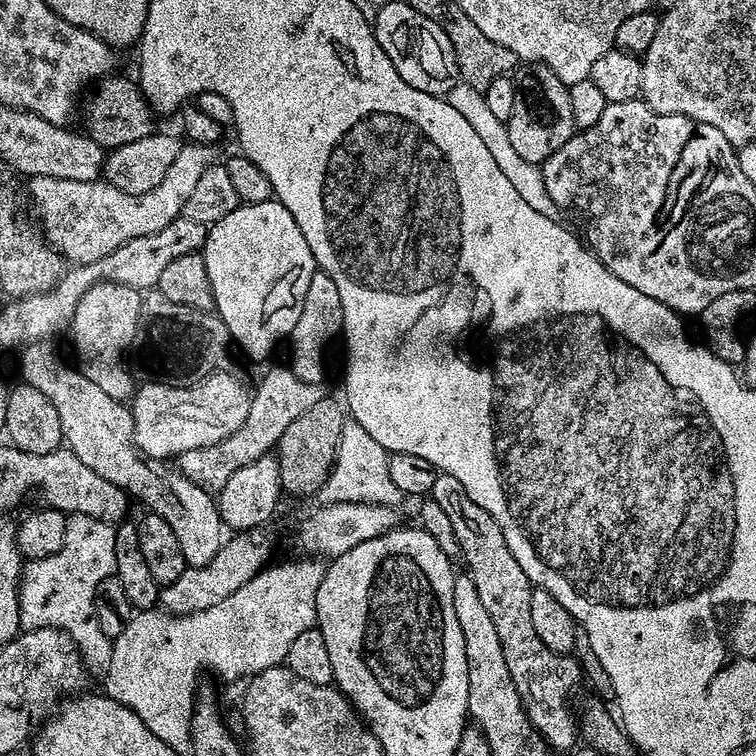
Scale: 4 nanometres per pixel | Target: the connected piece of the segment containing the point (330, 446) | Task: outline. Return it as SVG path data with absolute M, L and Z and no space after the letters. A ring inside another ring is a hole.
M327 398L311 406L300 418L295 418L274 449L274 457L280 471L280 487L292 496L308 496L319 493L320 487L332 472L336 451L342 438L345 409L339 399Z

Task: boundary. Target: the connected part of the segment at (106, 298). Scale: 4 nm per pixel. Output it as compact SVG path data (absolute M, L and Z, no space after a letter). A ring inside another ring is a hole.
M103 280L90 286L74 310L70 325L72 348L76 351L75 367L90 382L94 382L110 398L124 402L133 395L132 376L123 368L124 351L137 339L140 330L140 305L142 296L139 291L113 280Z

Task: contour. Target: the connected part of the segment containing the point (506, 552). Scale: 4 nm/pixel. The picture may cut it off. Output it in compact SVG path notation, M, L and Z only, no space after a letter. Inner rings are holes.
M437 475L430 496L450 518L454 537L461 547L462 563L468 567L465 568L466 575L474 582L482 607L494 622L498 642L502 642L506 670L510 670L510 678L514 678L514 690L518 690L528 720L549 748L557 753L567 748L575 749L578 744L578 720L576 716L572 717L568 699L572 691L582 684L579 660L550 650L550 646L538 638L534 622L530 619L530 598L534 585L530 578L526 578L526 570L518 566L514 554L510 554L510 546L506 546L506 538L498 522L494 522L494 518L482 510L482 506L470 502L462 490L462 482L453 476Z

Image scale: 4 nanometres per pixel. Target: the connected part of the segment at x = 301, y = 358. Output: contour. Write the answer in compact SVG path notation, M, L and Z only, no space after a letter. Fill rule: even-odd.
M318 270L310 278L306 298L302 298L302 314L298 314L298 322L294 322L294 330L286 337L286 345L288 344L286 364L297 379L306 383L325 383L324 347L335 336L337 339L341 335L343 326L342 297L338 295L338 286L334 286L334 278L330 278L330 274Z

